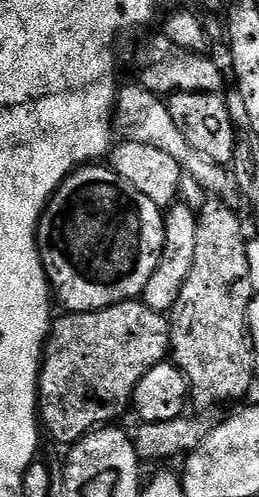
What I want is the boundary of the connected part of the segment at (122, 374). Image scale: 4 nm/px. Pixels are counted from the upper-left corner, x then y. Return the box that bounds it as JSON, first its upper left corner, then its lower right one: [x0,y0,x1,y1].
[37,299,170,446]

